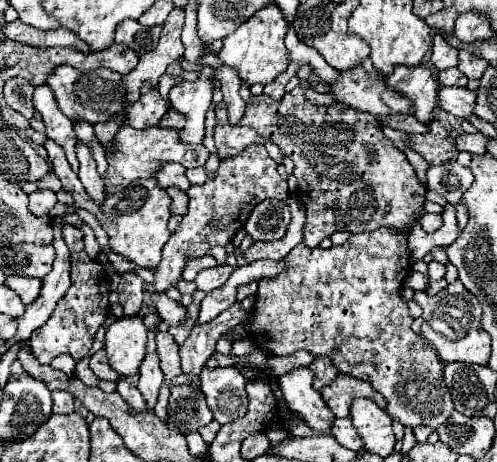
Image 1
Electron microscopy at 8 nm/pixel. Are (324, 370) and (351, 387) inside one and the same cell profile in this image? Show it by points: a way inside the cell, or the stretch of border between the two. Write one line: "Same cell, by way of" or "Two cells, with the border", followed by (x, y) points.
Two cells, with the border (321, 393), (321, 390), (325, 386), (328, 386), (328, 383), (333, 382), (333, 380), (340, 373)

